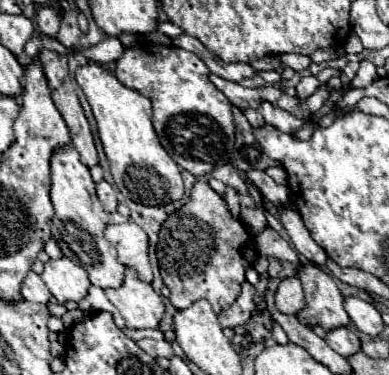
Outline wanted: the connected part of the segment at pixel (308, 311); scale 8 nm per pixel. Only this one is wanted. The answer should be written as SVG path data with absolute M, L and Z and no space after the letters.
M315 264L303 266L299 276L301 276L301 282L303 282L303 292L305 292L305 308L299 310L299 314L297 314L299 322L309 326L309 328L321 326L327 332L335 330L335 328L341 328L341 326L347 326L349 324L349 316L347 316L347 312L343 308L343 300L345 298L343 298L341 290L337 288L335 280L325 270L321 270Z

